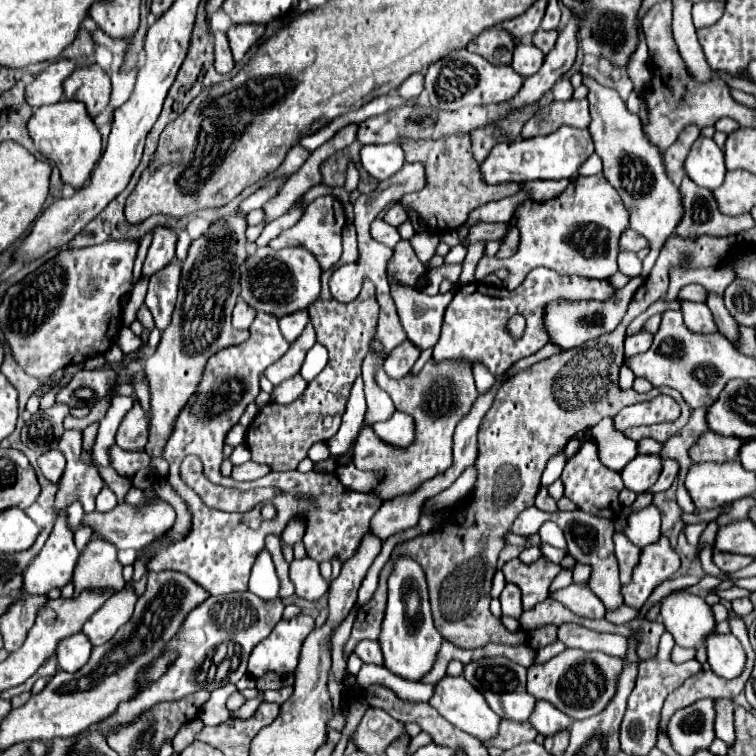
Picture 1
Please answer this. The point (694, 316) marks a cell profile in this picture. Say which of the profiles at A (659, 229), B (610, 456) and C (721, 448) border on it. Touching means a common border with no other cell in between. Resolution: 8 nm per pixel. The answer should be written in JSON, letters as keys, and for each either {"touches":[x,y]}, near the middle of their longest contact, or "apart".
{"A":"apart","B":"apart","C":"apart"}

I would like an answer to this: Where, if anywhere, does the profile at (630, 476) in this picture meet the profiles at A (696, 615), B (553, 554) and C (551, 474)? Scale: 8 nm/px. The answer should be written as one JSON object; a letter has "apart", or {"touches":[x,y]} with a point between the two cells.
{"A":"apart","B":"apart","C":"apart"}

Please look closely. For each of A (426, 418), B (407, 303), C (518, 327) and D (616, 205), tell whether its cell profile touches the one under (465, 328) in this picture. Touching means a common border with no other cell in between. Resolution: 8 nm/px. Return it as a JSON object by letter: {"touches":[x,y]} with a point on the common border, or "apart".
{"A":{"touches":[453,358]},"B":{"touches":[442,319]},"C":{"touches":[524,330]},"D":{"touches":[557,273]}}

